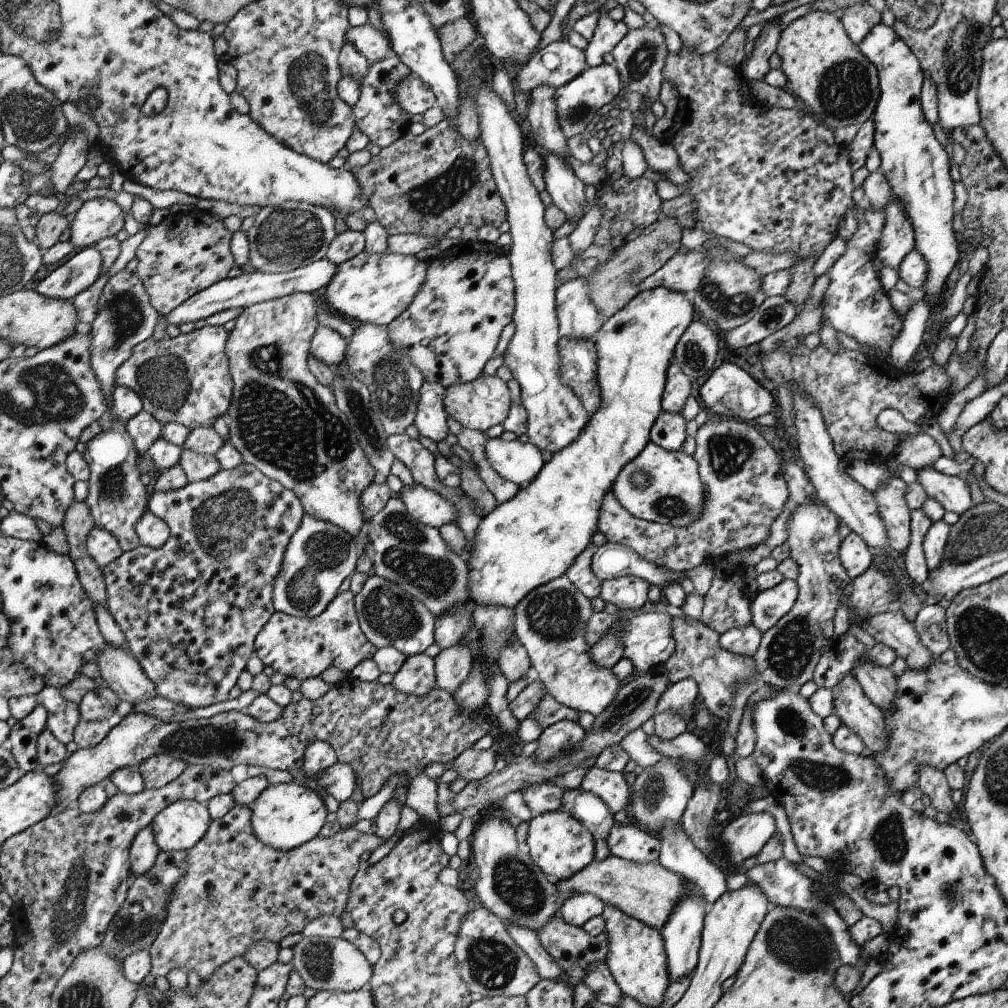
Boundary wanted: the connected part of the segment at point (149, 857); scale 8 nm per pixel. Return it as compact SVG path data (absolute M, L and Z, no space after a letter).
M150 824L140 830L130 848L132 875L135 877L146 874L155 865L160 851L160 847L155 841L153 826Z

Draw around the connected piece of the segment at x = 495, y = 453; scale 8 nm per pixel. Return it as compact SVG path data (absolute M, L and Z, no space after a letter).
M488 439L485 453L492 468L506 480L522 487L537 477L545 460L542 451L530 442L518 439L504 441Z

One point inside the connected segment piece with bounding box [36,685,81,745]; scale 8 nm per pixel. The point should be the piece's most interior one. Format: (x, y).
(63, 715)

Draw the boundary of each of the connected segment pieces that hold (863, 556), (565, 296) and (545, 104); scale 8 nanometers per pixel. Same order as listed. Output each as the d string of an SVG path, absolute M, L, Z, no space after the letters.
M851 532L841 542L839 559L848 576L854 580L873 563L873 554L861 536Z
M580 276L559 285L556 289L555 303L561 337L594 340L595 334L605 323L595 304L590 300L587 282Z
M546 85L533 88L529 94L525 119L528 120L528 124L530 124L530 130L532 130L532 134L534 134L535 144L540 145L544 152L560 155L566 160L565 152L568 149L568 138L562 132L559 125L555 92L555 88Z

